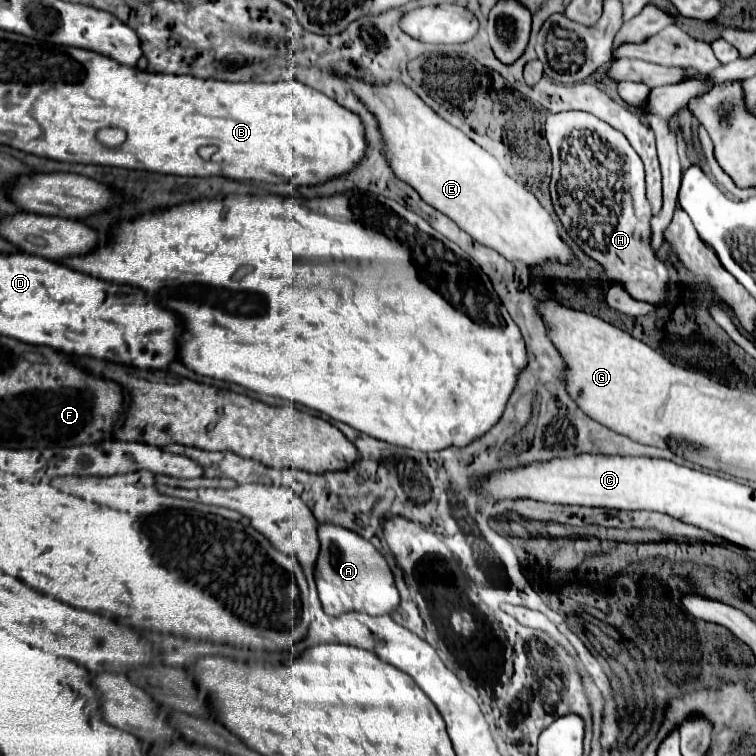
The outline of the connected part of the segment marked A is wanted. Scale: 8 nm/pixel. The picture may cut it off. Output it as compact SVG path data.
M320 524L318 534L320 556L316 562L316 586L324 612L334 618L346 612L390 616L400 604L400 594L386 558L368 540L350 530L332 524Z

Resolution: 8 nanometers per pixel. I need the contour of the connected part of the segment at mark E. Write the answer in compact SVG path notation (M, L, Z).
M354 82L352 88L380 122L388 164L424 202L452 218L474 240L500 252L510 262L522 262L526 266L540 266L546 262L568 266L576 262L576 254L560 238L558 224L538 198L526 186L510 178L494 156L442 120L410 88L392 82L382 88Z

